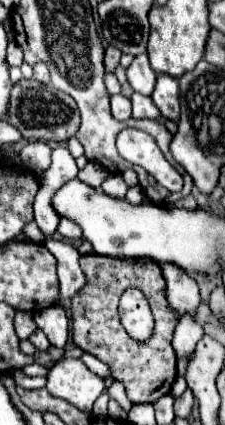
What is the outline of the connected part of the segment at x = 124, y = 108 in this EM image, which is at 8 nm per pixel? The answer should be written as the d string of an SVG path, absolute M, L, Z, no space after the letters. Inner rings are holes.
M122 94L112 96L112 116L116 120L128 120L130 118L130 100Z

